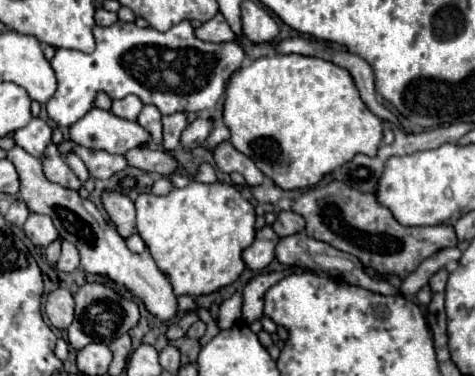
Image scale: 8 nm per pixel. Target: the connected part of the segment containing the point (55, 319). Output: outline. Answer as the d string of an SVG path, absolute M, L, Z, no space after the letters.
M57 288L47 296L45 314L49 322L59 330L67 330L69 324L73 322L73 308L75 308L73 294L65 288Z

